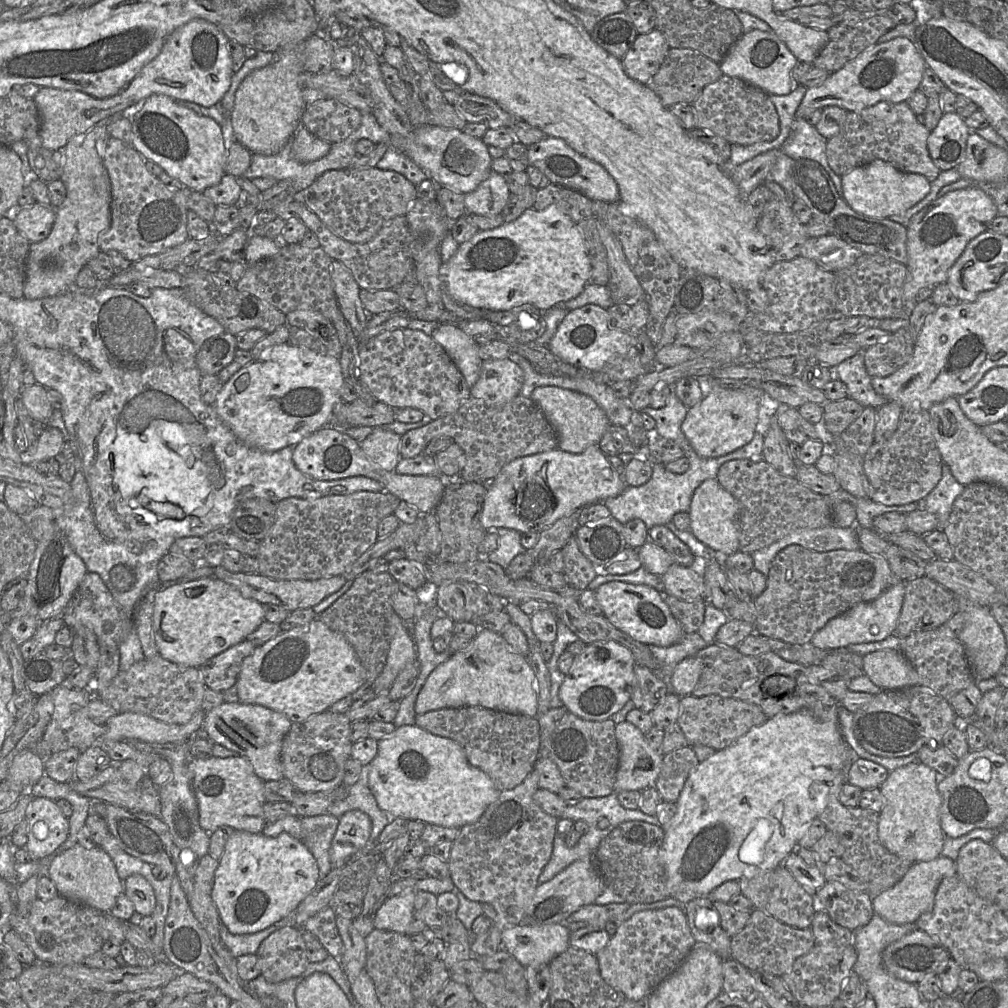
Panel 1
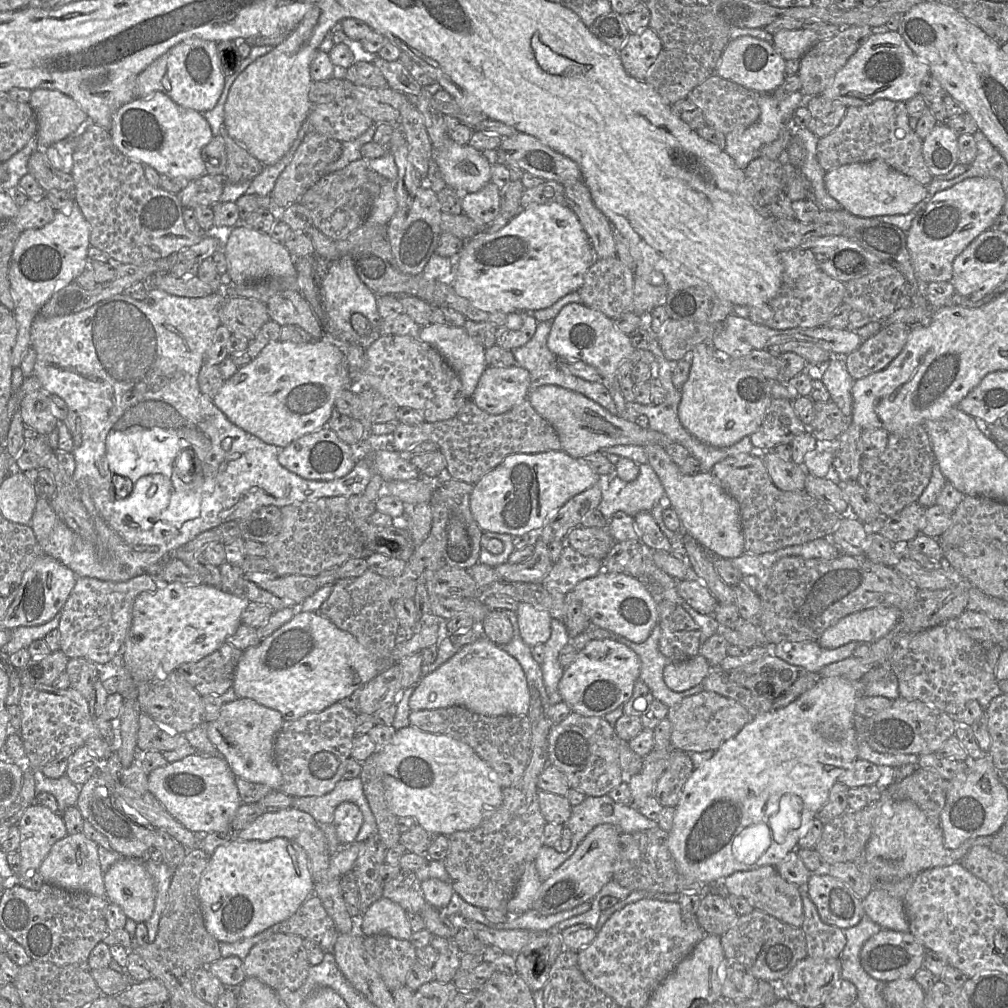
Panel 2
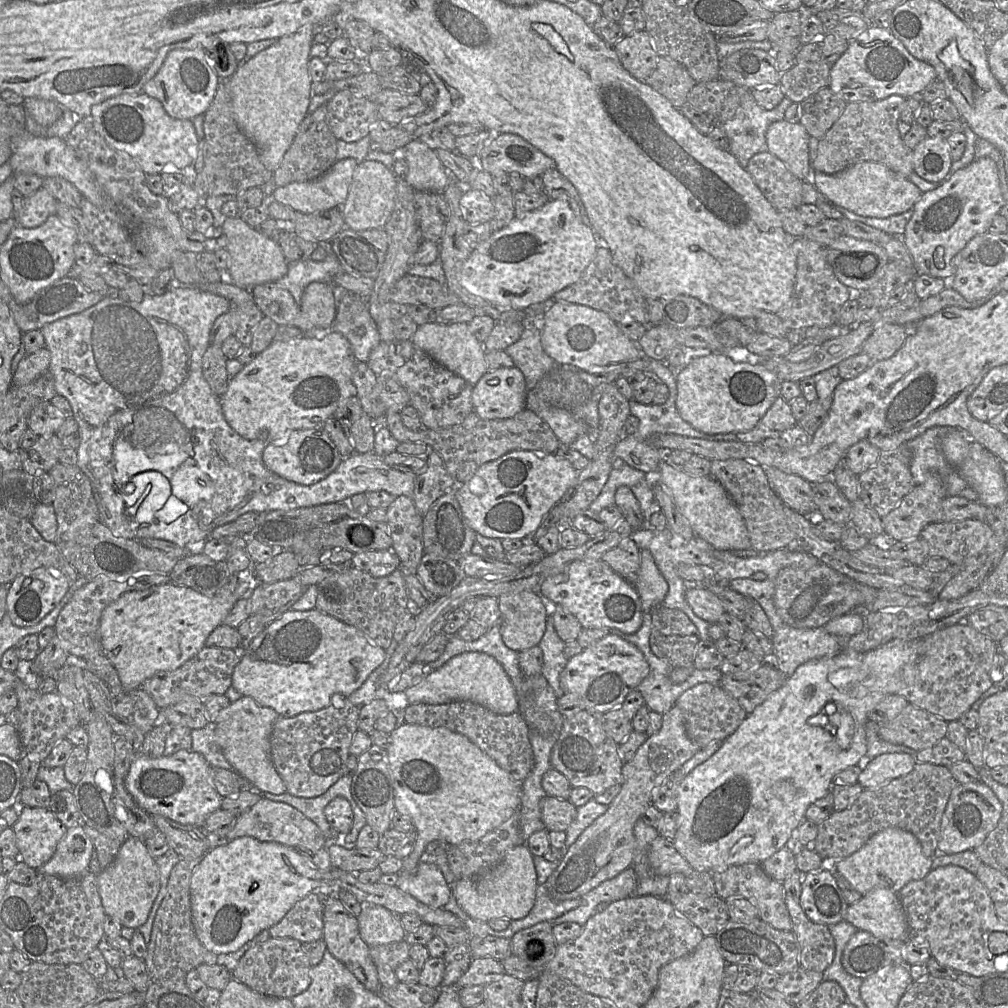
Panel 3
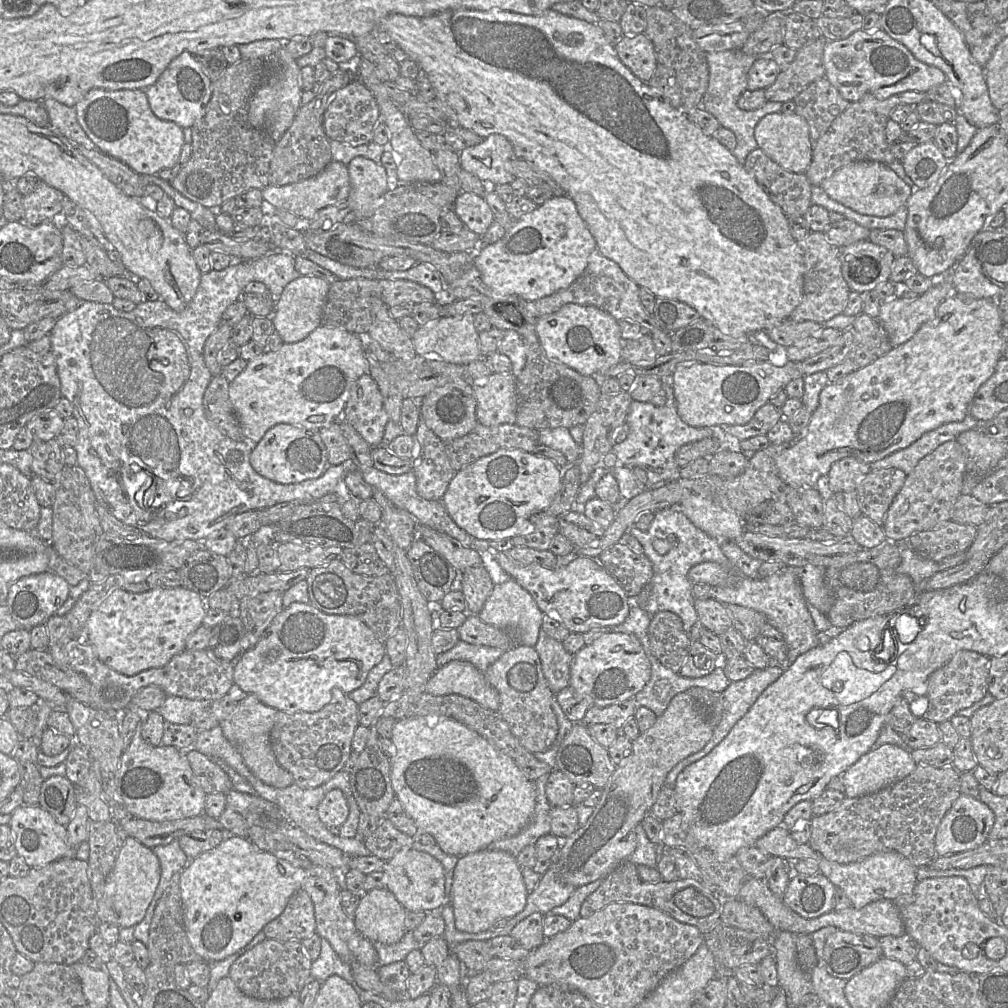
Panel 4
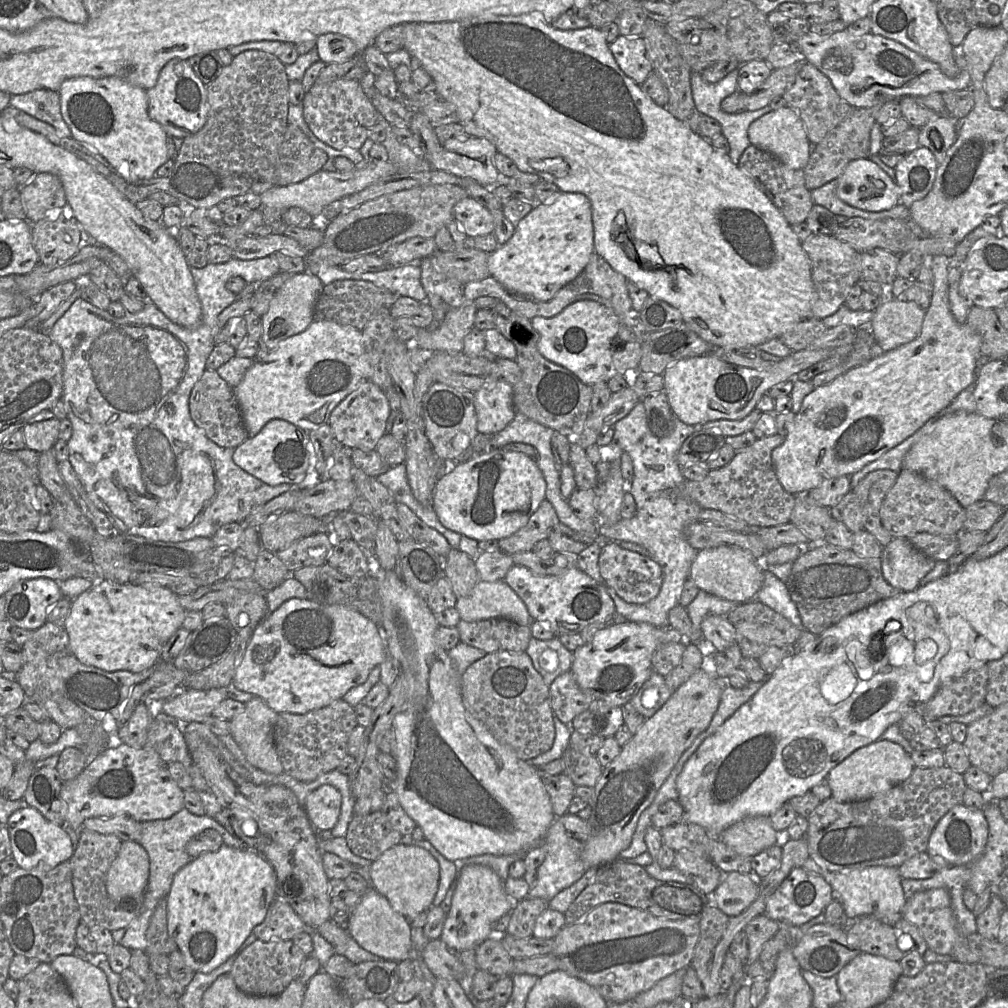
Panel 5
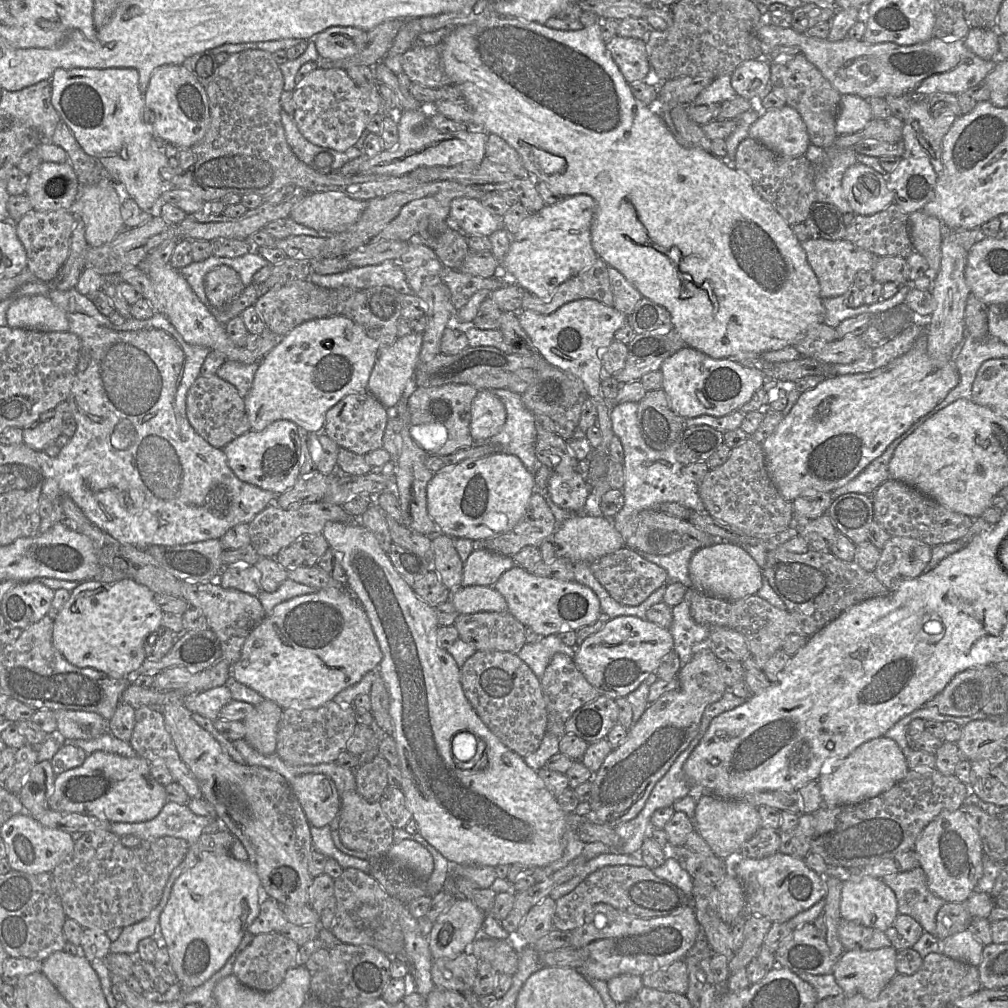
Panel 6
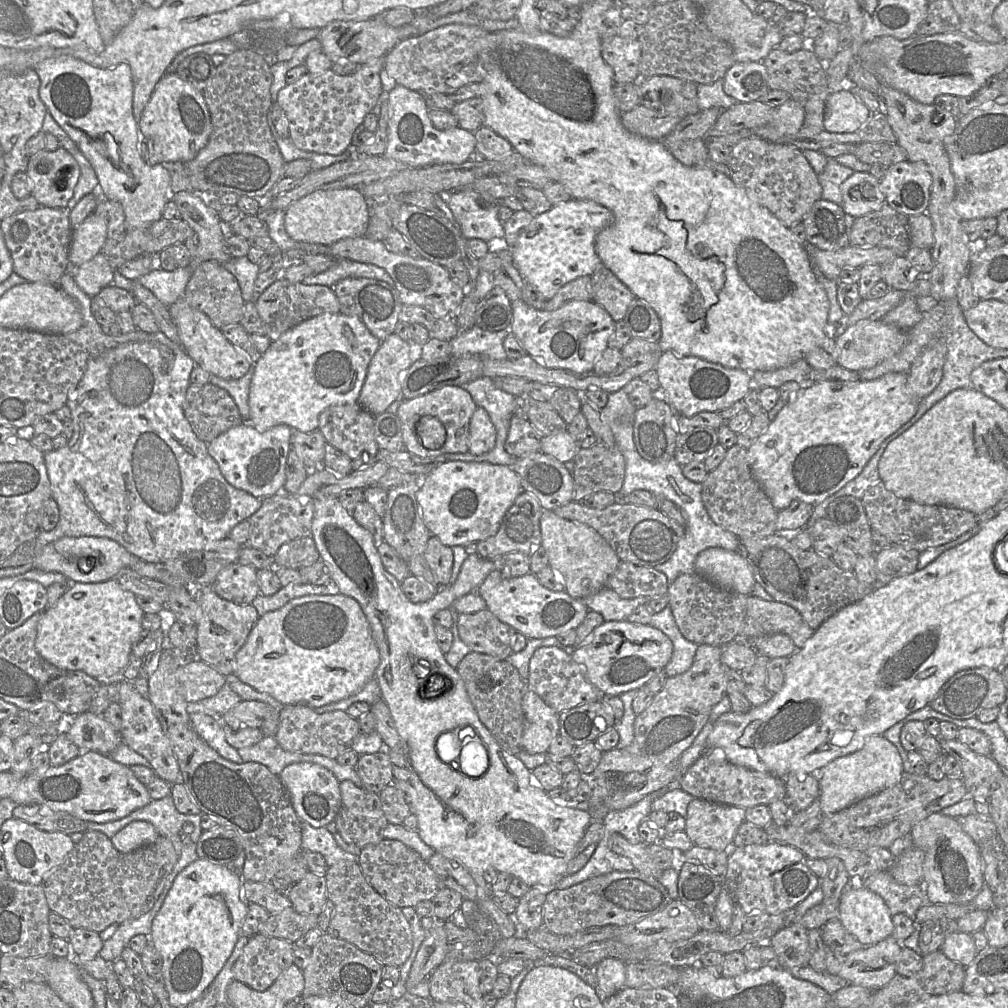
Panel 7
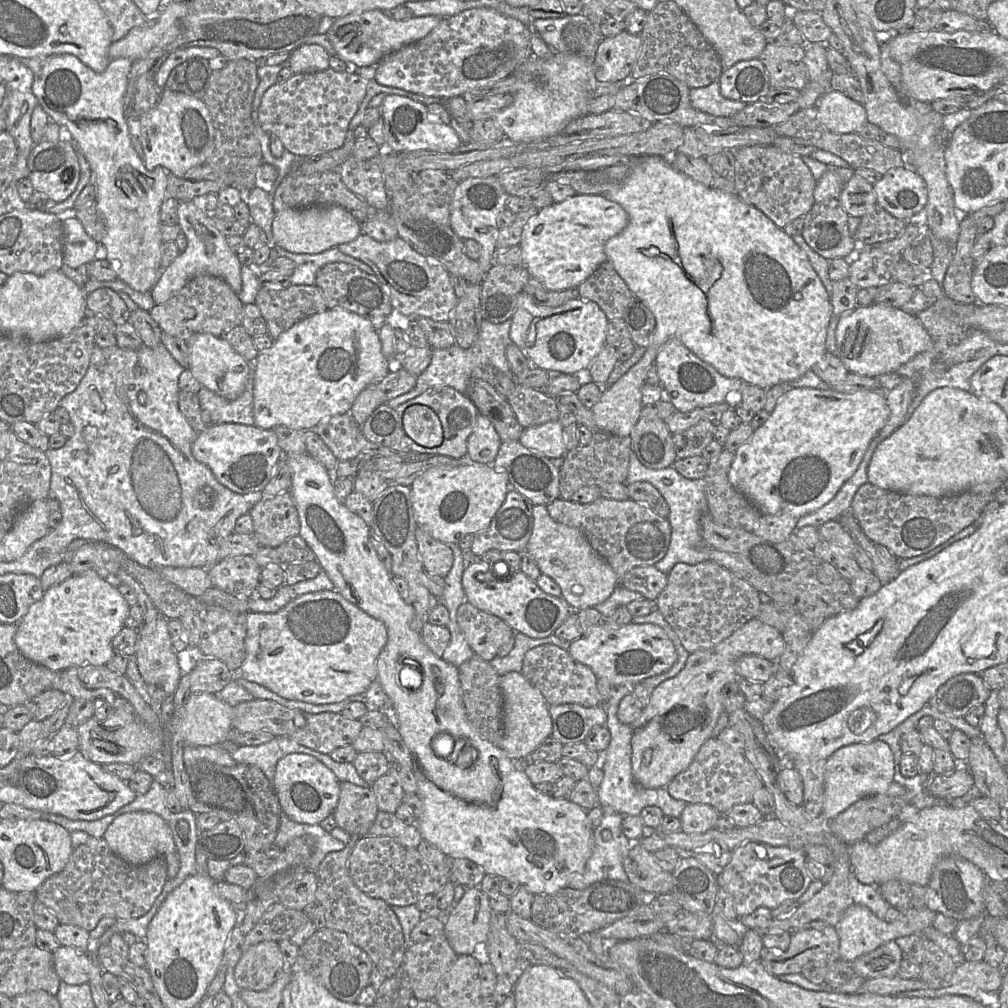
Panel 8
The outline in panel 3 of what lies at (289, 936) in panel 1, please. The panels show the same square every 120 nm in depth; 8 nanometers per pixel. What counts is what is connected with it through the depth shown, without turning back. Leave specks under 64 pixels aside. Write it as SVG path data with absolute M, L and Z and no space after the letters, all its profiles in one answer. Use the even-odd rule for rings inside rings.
M270 937L246 951L232 976L260 994L291 999L309 987L311 967L302 942L294 938Z

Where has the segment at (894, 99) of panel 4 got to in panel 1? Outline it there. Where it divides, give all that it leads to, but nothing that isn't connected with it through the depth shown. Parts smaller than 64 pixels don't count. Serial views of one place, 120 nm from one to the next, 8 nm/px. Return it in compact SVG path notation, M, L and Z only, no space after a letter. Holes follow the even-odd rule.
M878 102L860 111L848 112L839 132L827 140L826 157L832 171L844 175L856 167L881 159L902 172L923 175L931 183L941 170L933 163L927 147L929 131L908 103Z

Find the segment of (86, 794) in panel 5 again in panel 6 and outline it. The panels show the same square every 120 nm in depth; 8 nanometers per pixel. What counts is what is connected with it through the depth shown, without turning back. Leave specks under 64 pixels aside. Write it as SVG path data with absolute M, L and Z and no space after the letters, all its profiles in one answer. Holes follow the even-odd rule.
M95 751L84 763L56 775L52 795L48 799L51 810L94 816L111 823L137 823L155 818L167 803L165 787L150 774L150 763L143 757L124 757Z

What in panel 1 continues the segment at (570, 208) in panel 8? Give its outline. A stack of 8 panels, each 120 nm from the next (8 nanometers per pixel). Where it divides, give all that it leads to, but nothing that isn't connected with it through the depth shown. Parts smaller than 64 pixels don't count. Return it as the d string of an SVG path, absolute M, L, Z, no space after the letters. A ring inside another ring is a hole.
M551 204L541 211L528 208L512 222L479 231L442 265L442 275L451 295L477 309L505 311L531 304L547 311L580 294L589 283L591 263L578 224Z

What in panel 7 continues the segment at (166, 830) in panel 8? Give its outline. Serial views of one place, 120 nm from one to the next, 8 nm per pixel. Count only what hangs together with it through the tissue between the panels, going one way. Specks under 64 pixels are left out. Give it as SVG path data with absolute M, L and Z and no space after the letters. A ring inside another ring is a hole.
M133 821L111 838L114 847L121 853L130 853L152 843L159 837L156 828L147 821Z

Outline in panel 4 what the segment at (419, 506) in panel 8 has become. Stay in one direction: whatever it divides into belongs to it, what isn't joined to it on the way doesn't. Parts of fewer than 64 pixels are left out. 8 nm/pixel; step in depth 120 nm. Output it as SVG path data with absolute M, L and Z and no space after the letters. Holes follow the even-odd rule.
M500 449L458 471L441 501L457 526L472 537L501 540L528 532L532 516L551 505L561 483L560 467L553 460L522 449Z

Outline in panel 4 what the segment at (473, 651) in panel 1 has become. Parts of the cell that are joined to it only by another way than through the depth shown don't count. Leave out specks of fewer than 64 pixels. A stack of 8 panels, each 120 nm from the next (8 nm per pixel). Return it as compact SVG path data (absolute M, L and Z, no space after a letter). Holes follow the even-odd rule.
M451 661L445 666L438 668L428 680L425 692L437 696L449 694L461 695L492 711L498 711L500 707L499 694L497 690L489 684L485 673L466 661Z

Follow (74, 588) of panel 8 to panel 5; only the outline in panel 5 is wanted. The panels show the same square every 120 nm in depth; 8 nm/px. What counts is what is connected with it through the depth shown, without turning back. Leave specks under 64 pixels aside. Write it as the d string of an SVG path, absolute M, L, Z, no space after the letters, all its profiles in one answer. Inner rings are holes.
M103 580L70 600L71 610L63 627L72 653L81 663L107 672L137 673L152 667L160 660L163 645L182 627L187 612L179 604L178 595L157 585L119 584Z

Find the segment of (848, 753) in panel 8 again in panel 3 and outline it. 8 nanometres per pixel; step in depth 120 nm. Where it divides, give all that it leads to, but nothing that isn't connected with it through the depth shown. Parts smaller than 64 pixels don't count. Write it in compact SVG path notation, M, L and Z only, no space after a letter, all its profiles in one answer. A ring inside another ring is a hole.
M885 753L866 763L858 777L858 784L864 789L879 787L893 779L910 773L916 761L908 753Z

